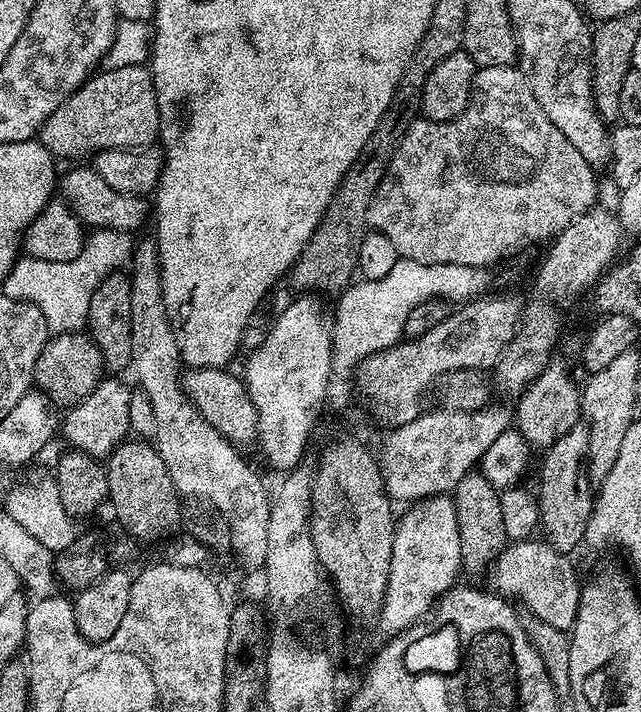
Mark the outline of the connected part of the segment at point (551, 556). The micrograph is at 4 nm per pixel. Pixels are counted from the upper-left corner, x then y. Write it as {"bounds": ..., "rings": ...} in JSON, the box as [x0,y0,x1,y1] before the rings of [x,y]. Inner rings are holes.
{"bounds":[490,538,582,633],"rings":[[[540,538],[509,543],[490,569],[491,587],[505,598],[517,596],[527,611],[538,614],[542,622],[550,622],[550,626],[567,633],[576,621],[582,587],[575,566],[568,560],[571,559],[565,553],[554,550]]]}

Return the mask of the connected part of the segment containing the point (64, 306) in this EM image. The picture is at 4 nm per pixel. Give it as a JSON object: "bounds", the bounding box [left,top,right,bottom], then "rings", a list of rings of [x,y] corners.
{"bounds":[2,228,134,333],"rings":[[[98,228],[87,233],[84,249],[70,262],[46,262],[31,258],[17,259],[10,274],[2,281],[3,295],[30,302],[42,310],[49,333],[79,332],[87,325],[90,298],[94,290],[112,272],[127,269],[132,263],[134,240],[129,233]]]}

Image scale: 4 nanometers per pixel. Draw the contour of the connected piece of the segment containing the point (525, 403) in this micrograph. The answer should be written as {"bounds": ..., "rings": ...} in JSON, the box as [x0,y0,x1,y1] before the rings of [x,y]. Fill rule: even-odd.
{"bounds":[514,360,581,449],"rings":[[[558,360],[551,361],[517,397],[514,404],[514,426],[533,449],[548,448],[581,421],[581,395],[579,385],[575,384],[565,366]]]}

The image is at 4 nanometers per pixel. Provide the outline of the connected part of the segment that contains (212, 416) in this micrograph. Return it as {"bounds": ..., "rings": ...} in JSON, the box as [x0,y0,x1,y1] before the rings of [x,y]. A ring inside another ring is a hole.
{"bounds":[183,367,260,446],"rings":[[[227,367],[222,368],[188,368],[183,373],[184,393],[188,395],[192,405],[222,434],[231,444],[245,446],[255,445],[260,435],[260,412],[248,393],[243,379],[236,376]]]}

